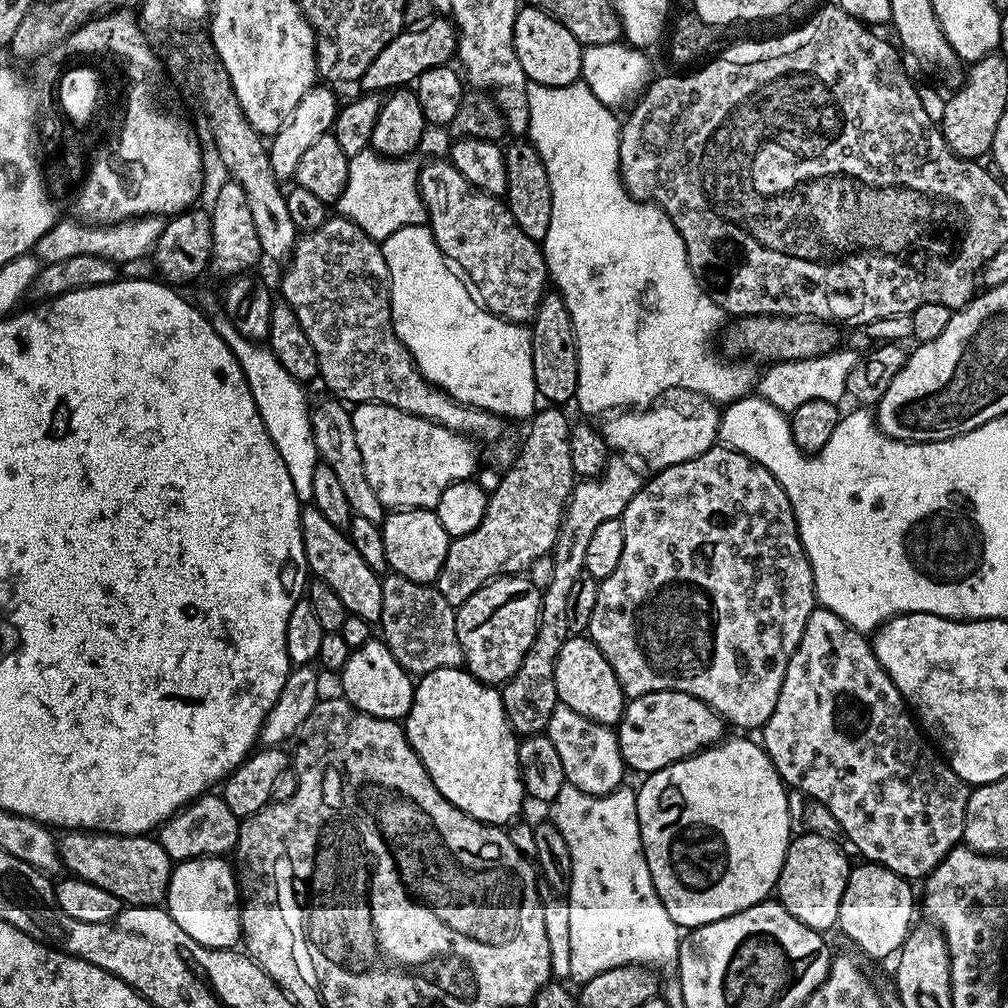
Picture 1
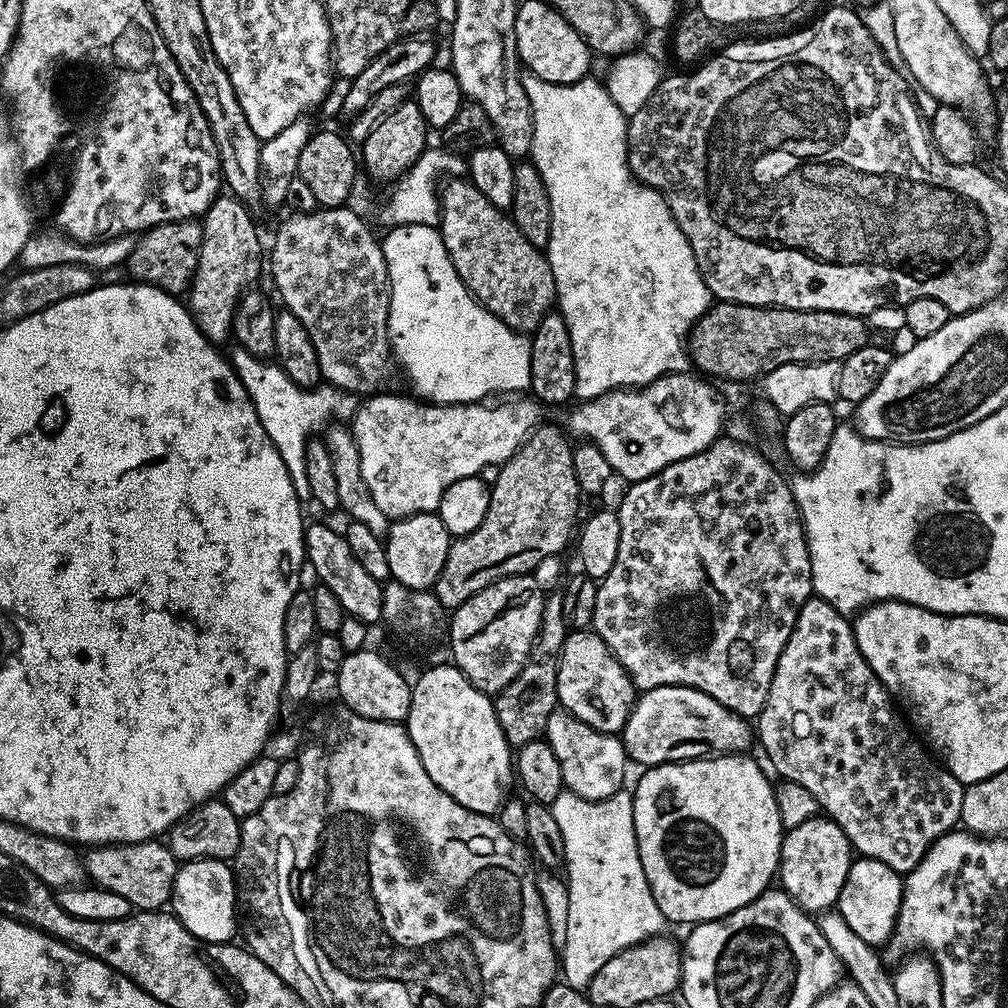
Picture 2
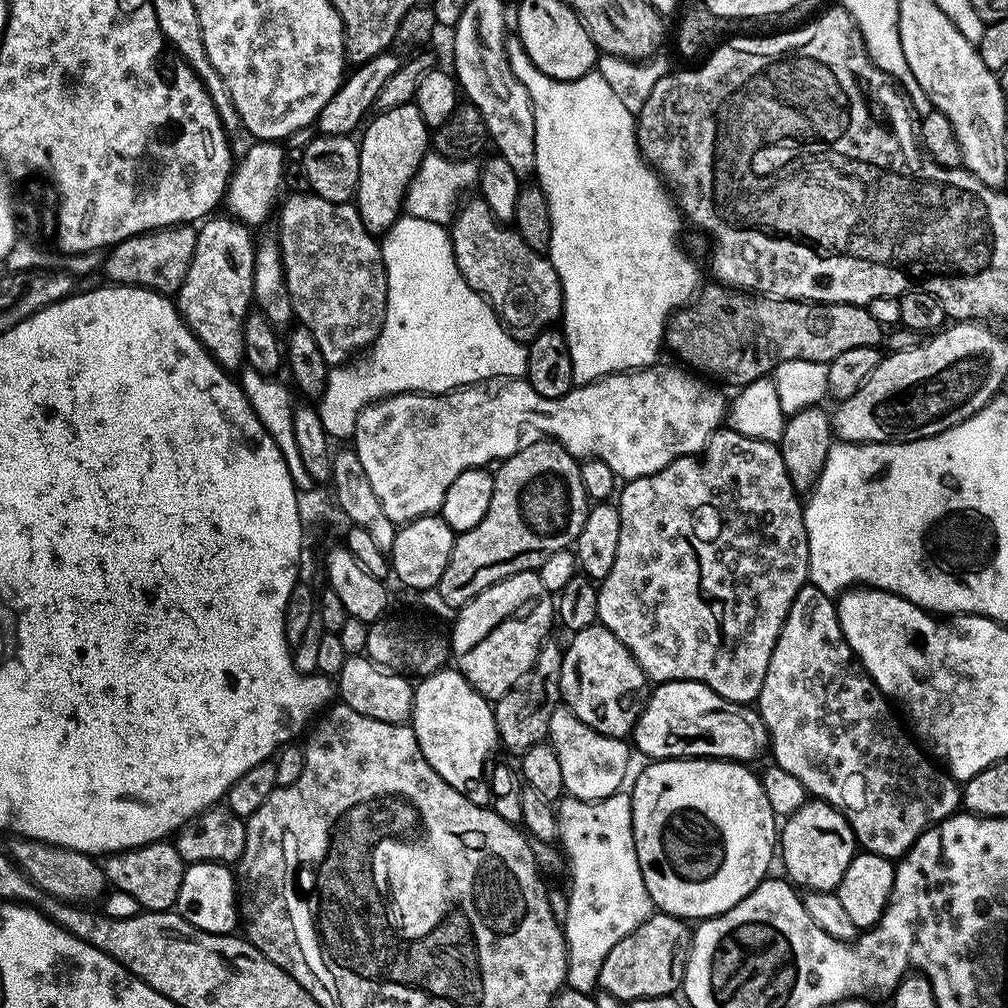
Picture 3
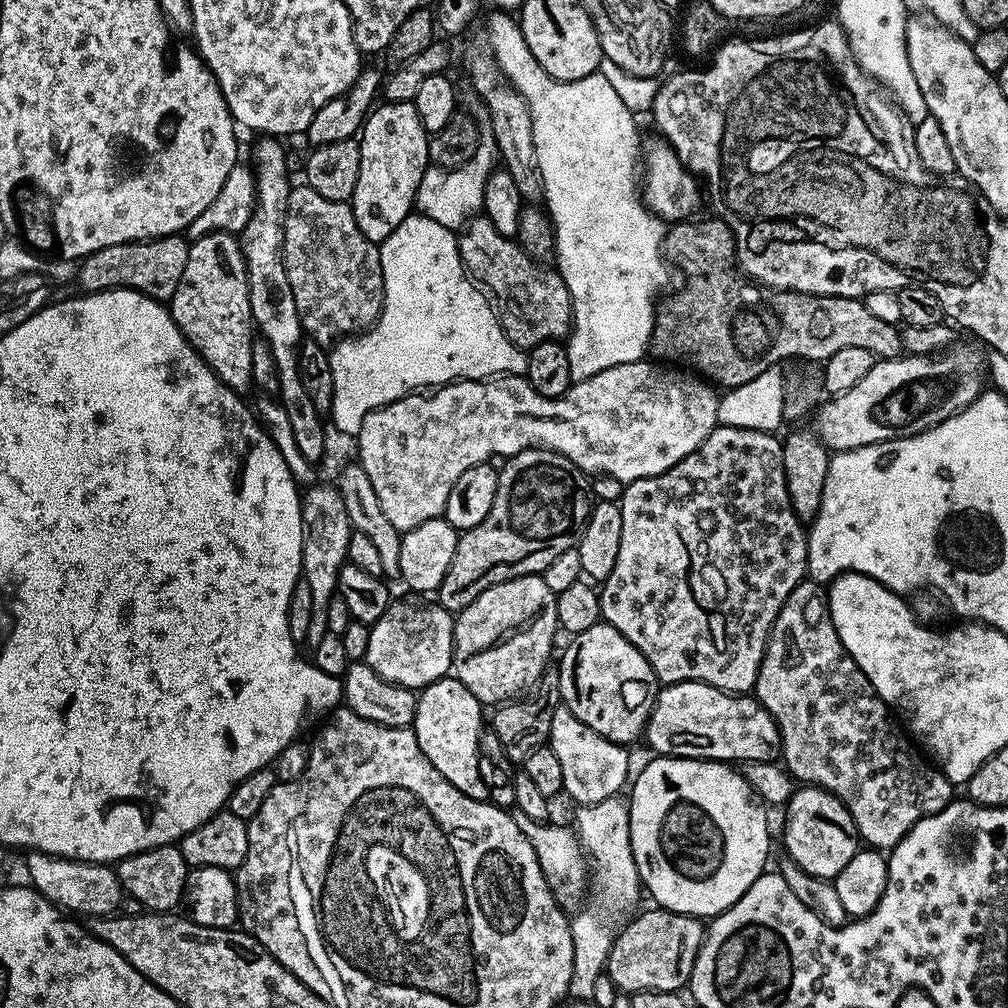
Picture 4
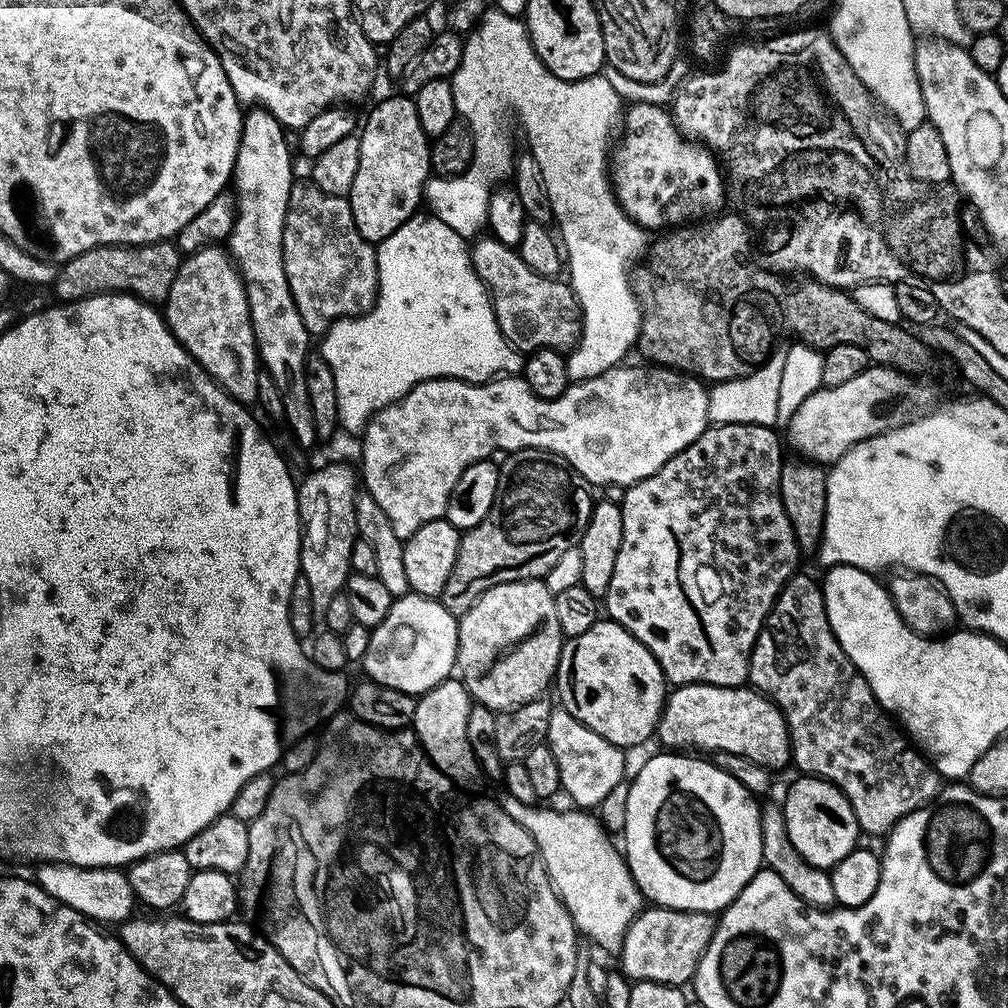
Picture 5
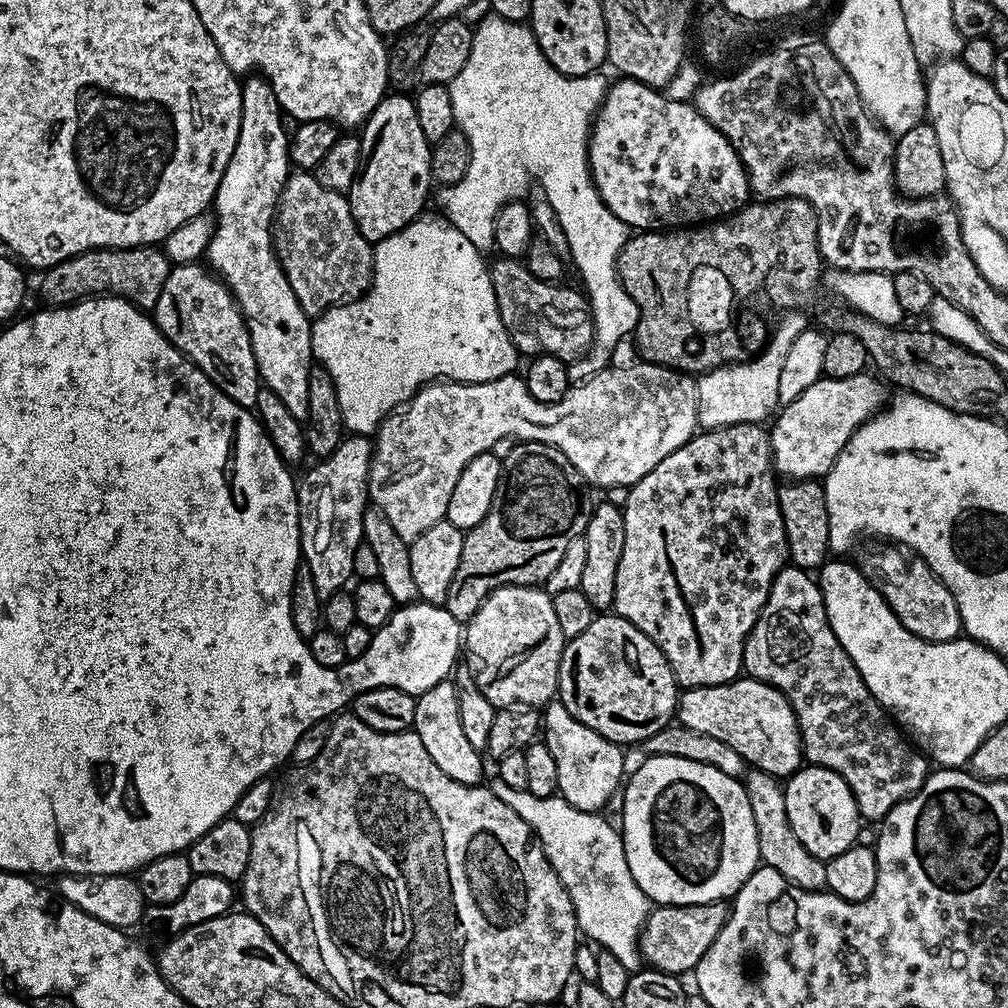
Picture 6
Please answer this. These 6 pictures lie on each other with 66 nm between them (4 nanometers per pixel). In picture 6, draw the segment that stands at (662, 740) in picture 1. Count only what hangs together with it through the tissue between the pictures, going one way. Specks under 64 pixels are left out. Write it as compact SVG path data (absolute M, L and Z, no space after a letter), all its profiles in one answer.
M737 678L728 684L681 691L676 705L675 719L683 727L698 734L710 734L710 738L718 738L718 742L726 742L726 746L738 750L745 765L751 766L755 771L765 772L777 778L787 778L793 772L799 772L802 767L804 745L800 742L800 727L796 721L796 712L783 692L779 692L774 686L763 684L761 680Z

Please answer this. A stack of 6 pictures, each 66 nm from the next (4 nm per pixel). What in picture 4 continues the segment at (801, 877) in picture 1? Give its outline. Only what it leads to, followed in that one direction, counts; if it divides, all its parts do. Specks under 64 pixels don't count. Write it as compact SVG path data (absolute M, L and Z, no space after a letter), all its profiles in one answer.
M800 786L793 791L786 805L784 816L784 848L787 859L793 860L806 874L820 880L835 881L836 876L854 858L862 841L856 834L850 810L825 788Z

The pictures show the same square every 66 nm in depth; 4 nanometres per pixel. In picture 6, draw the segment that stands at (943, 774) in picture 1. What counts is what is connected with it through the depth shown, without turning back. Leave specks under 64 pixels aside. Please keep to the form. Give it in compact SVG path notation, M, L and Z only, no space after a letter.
M786 566L781 572L772 579L770 586L769 597L766 598L765 605L762 606L761 613L758 614L757 621L749 632L749 636L745 640L744 650L744 667L743 671L747 673L753 680L761 680L763 684L774 686L779 692L784 693L784 697L790 702L790 706L796 712L796 721L800 727L800 742L804 745L803 759L809 765L825 768L826 770L834 770L834 774L842 777L850 786L850 790L856 799L856 805L860 811L861 817L865 821L876 820L875 822L883 821L894 805L902 802L906 797L914 795L922 785L924 779L927 778L930 771L929 761L926 759L925 753L917 750L906 739L905 733L890 719L884 707L878 703L870 694L870 690L866 686L866 682L862 682L862 674L858 674L858 670L854 666L854 662L850 658L850 654L846 654L846 650L838 642L838 638L834 634L834 630L830 626L830 622L826 618L826 606L824 599L820 593L819 583L815 579L812 580L807 571L803 568L795 566Z

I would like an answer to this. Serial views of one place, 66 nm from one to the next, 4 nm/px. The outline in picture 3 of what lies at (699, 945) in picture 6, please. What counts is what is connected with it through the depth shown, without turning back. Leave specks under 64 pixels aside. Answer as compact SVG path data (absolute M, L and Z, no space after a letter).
M654 914L638 930L626 934L622 942L606 954L598 981L603 991L614 994L622 1002L631 1002L647 996L670 996L681 991L688 950L692 943L689 925L679 916Z

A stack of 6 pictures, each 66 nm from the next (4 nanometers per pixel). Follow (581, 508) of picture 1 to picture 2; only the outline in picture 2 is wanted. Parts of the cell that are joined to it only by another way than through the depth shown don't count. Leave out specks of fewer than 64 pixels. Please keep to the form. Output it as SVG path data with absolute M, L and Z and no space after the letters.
M552 595L545 599L540 632L532 644L532 655L528 657L524 669L498 693L494 700L496 717L502 726L502 734L508 739L509 745L516 750L526 742L541 739L550 722L550 714L558 708L556 667L560 665L560 651L570 628L564 622L563 595Z

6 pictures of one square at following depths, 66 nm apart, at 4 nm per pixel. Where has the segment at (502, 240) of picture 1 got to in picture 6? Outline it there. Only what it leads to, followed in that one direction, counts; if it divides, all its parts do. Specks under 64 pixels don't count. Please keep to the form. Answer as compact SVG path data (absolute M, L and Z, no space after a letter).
M499 258L492 260L490 271L492 285L494 286L494 298L498 302L498 314L502 318L502 326L506 326L508 337L512 339L517 353L525 357L553 356L564 361L565 364L575 364L583 360L588 351L592 349L592 341L596 339L596 325L592 322L592 306L588 297L579 287L567 288L567 283L547 284L542 278L534 278L530 270L519 259Z

